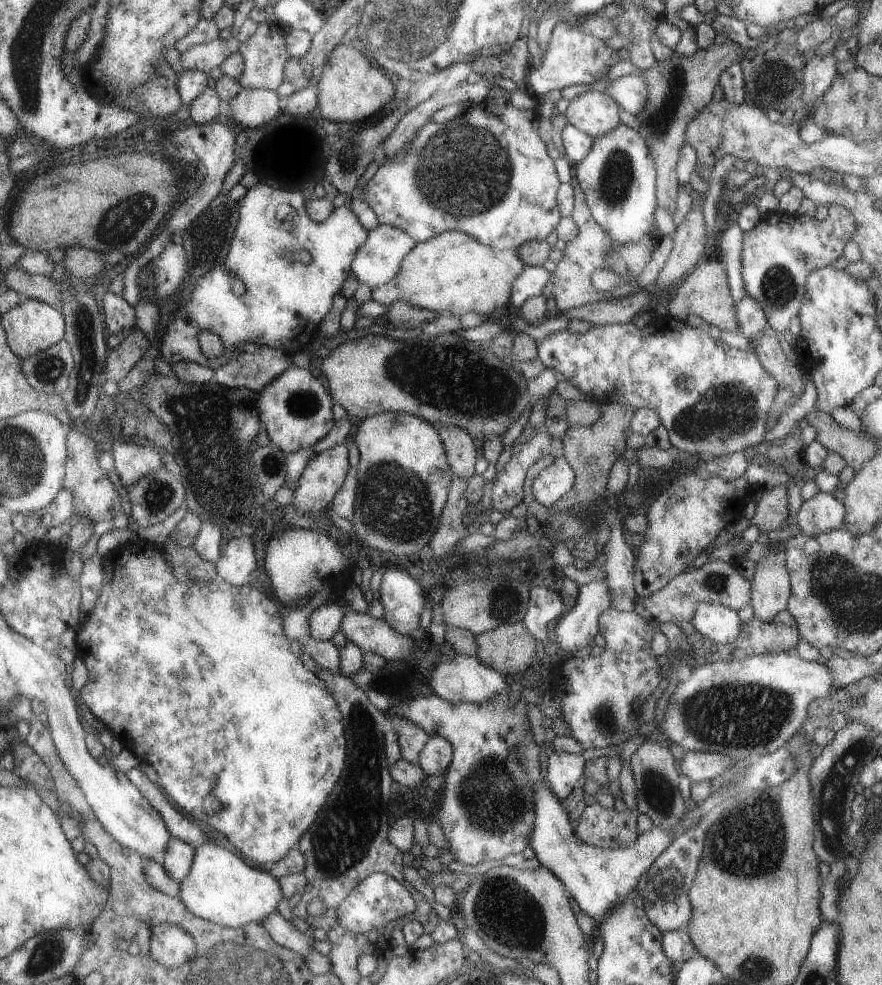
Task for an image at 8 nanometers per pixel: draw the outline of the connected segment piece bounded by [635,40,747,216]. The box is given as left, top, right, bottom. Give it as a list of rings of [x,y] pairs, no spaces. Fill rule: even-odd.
[[[729,40],[720,45],[713,43],[705,50],[696,49],[688,58],[684,58],[673,50],[673,54],[669,58],[661,60],[661,62],[656,61],[651,67],[645,69],[645,72],[640,76],[646,85],[646,102],[644,108],[635,115],[637,122],[641,125],[637,133],[644,141],[654,165],[656,207],[663,208],[670,216],[674,212],[674,203],[678,194],[679,185],[676,180],[676,163],[680,156],[680,149],[684,144],[686,125],[712,100],[712,94],[718,85],[720,73],[734,61],[740,61],[742,54],[746,50]]]

